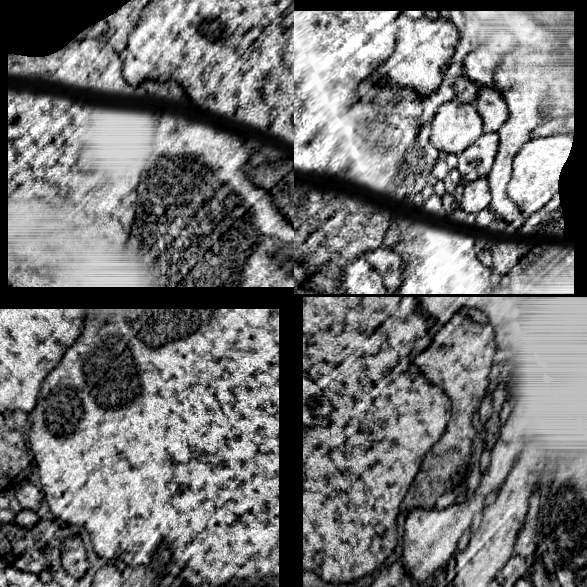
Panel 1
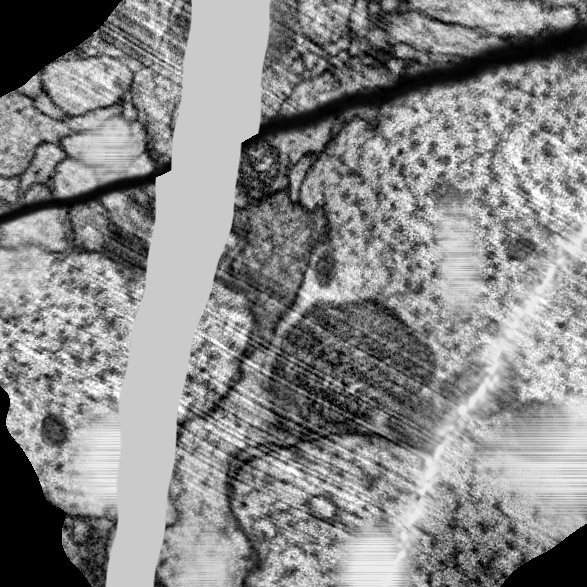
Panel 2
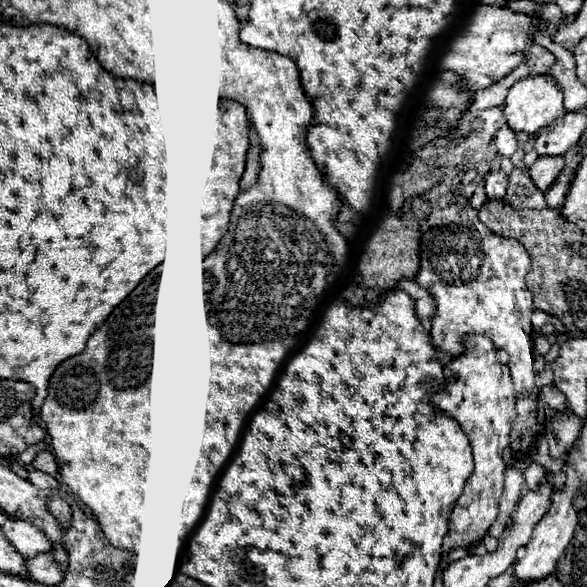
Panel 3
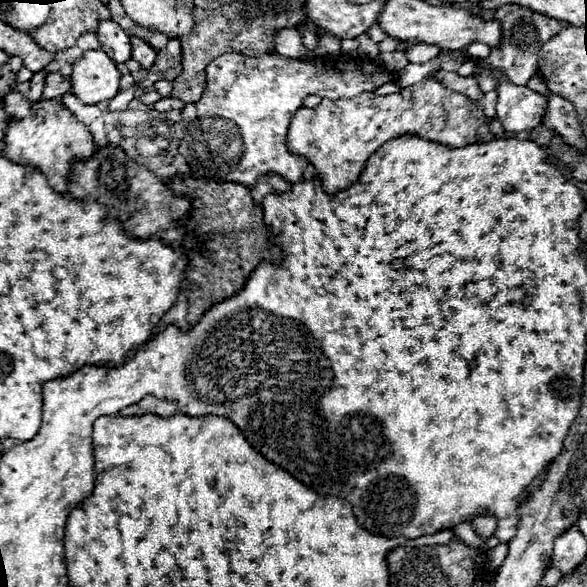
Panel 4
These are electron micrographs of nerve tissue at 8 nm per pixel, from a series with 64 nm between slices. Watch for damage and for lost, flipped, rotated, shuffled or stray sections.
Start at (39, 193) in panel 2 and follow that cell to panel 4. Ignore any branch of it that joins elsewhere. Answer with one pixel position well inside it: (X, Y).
(54, 85)

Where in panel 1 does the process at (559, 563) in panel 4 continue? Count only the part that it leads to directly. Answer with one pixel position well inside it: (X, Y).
(27, 586)

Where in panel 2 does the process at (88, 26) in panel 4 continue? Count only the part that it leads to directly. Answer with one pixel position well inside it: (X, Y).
(11, 123)

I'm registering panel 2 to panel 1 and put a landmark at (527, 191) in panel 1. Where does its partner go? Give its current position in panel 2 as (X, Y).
(103, 83)

